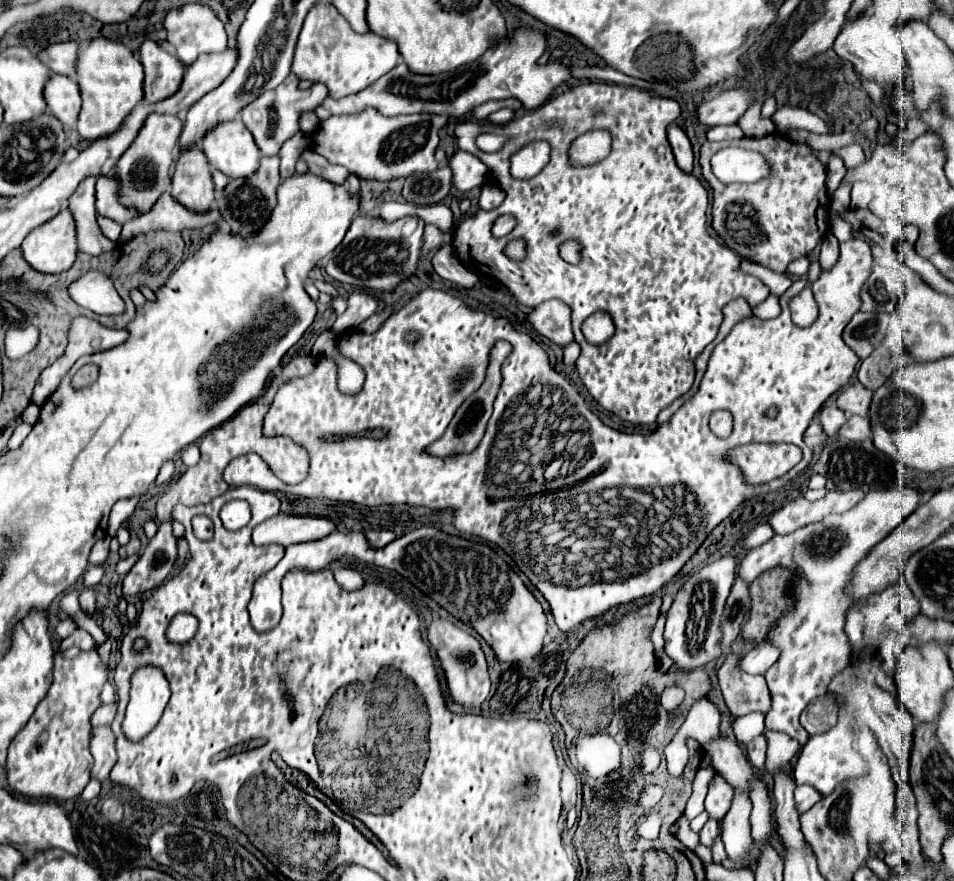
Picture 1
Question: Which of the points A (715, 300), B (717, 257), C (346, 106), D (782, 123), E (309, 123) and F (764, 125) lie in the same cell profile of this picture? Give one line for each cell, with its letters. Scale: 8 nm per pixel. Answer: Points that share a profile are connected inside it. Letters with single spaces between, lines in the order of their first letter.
A B
C
D
E
F

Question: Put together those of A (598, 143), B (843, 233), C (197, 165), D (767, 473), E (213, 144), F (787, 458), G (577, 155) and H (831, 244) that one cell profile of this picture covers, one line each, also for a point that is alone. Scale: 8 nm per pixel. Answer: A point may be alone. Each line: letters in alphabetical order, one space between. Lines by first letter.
A G
B
C
D F
E
H

